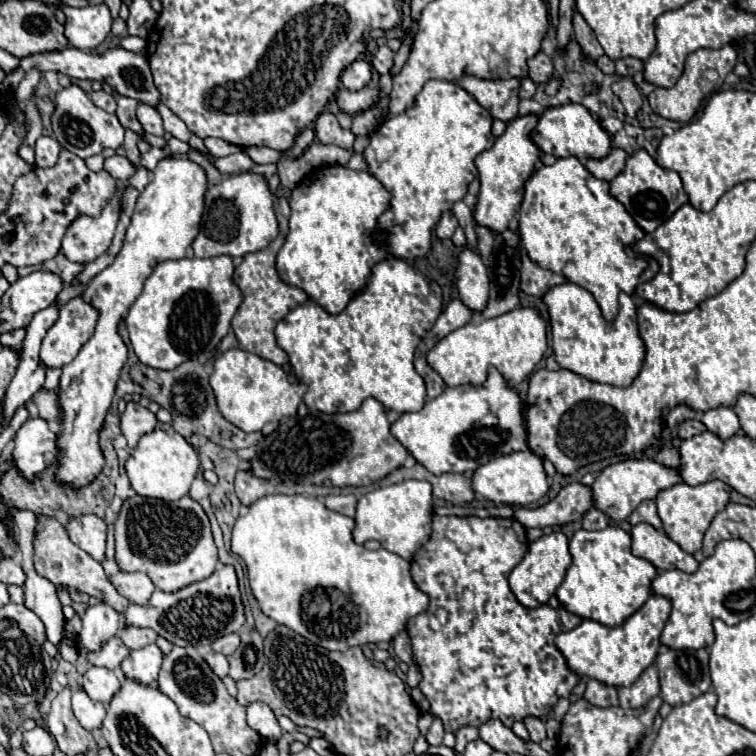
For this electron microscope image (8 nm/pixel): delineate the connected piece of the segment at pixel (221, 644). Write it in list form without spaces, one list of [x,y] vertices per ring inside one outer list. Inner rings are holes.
[[[227,634],[227,636],[221,636],[219,640],[213,642],[213,650],[221,652],[225,656],[233,654],[237,648],[239,648],[239,634]]]

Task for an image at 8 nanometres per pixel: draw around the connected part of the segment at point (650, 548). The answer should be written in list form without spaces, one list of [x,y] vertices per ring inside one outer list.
[[[637,524],[631,528],[633,554],[649,560],[657,570],[677,568],[683,572],[695,572],[699,562],[693,554],[681,550],[667,534],[655,530],[651,524]]]

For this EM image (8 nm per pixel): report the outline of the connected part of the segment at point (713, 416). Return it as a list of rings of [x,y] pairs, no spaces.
[[[729,406],[703,412],[701,422],[707,426],[709,432],[715,432],[719,438],[731,438],[735,432],[739,432],[737,414]]]

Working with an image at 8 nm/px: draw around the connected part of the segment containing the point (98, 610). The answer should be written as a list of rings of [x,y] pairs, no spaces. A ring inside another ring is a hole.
[[[95,604],[89,606],[83,614],[83,628],[79,632],[79,646],[83,652],[93,652],[103,644],[103,640],[109,640],[119,630],[119,614],[109,604]]]

